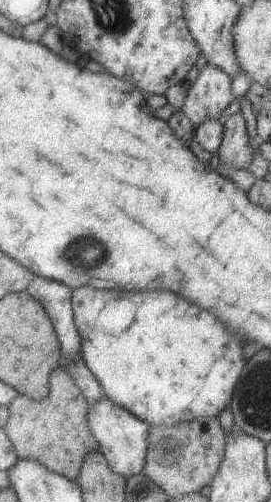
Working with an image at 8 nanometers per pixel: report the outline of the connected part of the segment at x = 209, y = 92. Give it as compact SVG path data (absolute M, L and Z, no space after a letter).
M203 65L193 79L185 103L179 109L175 107L173 113L181 111L191 119L195 127L205 119L218 120L220 113L231 103L233 95L229 91L229 76L213 65Z

